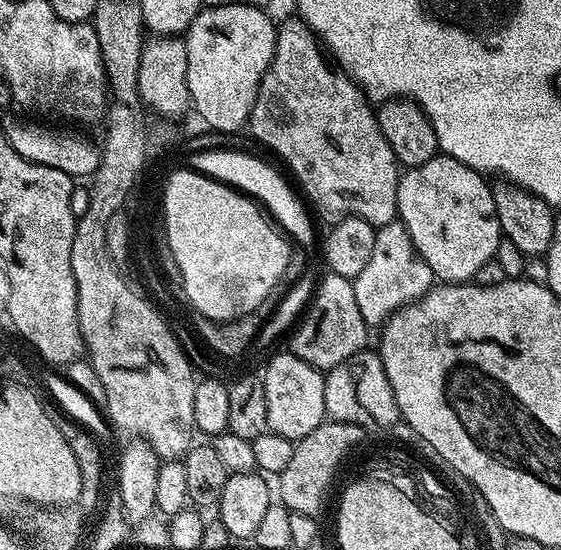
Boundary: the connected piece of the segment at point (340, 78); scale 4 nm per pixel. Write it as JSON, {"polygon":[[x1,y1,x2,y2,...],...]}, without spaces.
{"polygon":[[298,18,278,25,275,53,257,90,249,121,250,128,252,134,265,147,272,148,291,167,292,174,299,179,298,187,301,192,303,187,302,195,309,204,311,199,310,207,319,211,321,219,334,222,345,218,361,218,376,226,396,219,395,207,397,186,401,182,401,165,389,142,385,142,385,134,381,134,376,109,372,101,367,99,363,89,346,71,333,67,328,53,321,47,315,33]]}

